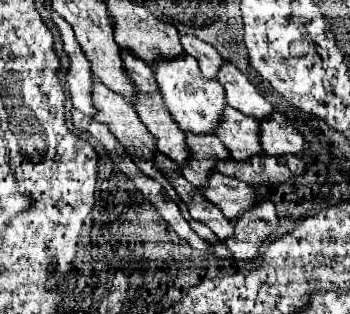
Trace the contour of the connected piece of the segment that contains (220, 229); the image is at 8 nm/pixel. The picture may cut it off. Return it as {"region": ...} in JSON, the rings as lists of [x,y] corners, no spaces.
{"region":[[[221,214],[221,218],[209,220],[209,222],[205,222],[205,224],[211,226],[211,230],[215,232],[215,236],[217,236],[219,240],[223,240],[223,238],[227,238],[227,236],[233,234],[233,226],[231,226],[231,222],[229,222],[223,214]]]}

